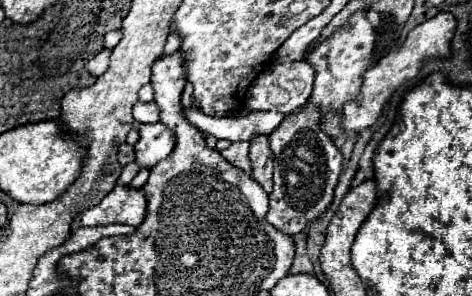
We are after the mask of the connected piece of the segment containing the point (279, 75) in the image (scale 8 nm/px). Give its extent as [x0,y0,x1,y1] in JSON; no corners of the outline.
[244,59,316,113]

